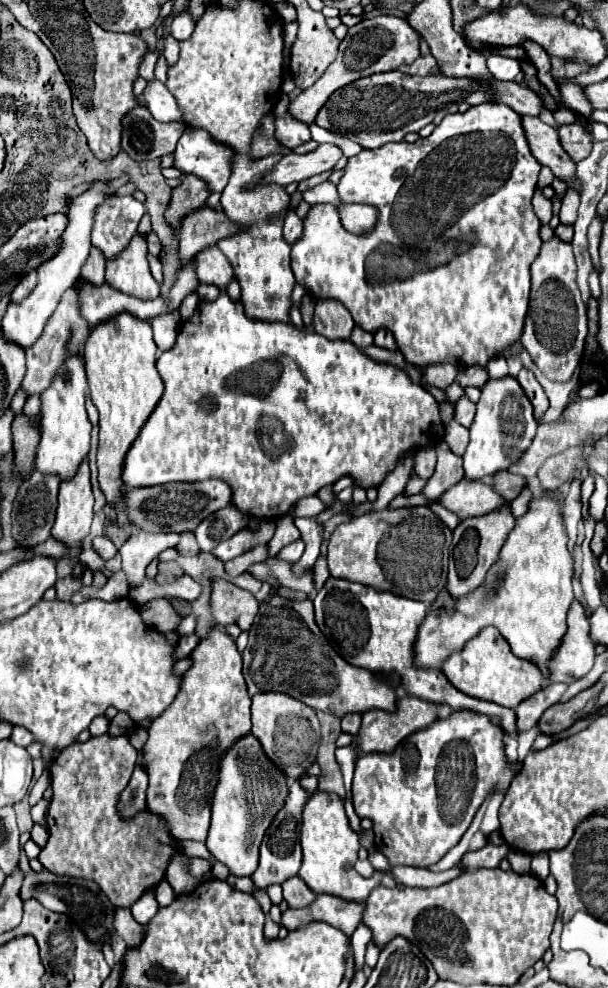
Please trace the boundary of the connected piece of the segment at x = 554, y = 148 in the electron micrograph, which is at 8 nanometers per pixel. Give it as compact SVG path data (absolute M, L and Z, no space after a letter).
M521 116L521 124L535 160L543 166L549 166L555 176L569 184L575 178L575 162L571 162L567 152L561 148L557 130L543 124L535 116Z

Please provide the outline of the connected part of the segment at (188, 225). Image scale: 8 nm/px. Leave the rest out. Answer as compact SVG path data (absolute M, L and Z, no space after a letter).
M207 206L191 210L189 214L185 214L185 218L181 218L179 222L179 254L183 264L195 256L199 250L215 244L219 238L225 238L227 234L231 234L231 230L235 230L235 226L231 226L231 222L227 222L227 216L223 212L215 212Z

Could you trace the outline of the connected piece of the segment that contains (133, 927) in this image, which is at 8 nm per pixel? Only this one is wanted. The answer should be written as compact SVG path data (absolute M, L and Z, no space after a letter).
M115 908L115 920L113 920L113 924L115 924L115 932L117 932L121 938L125 938L125 942L127 942L129 946L137 944L139 938L143 936L143 934L141 934L141 924L137 924L137 922L133 920L129 908Z

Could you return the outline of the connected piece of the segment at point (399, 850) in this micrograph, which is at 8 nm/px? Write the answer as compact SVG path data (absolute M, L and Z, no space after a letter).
M455 710L451 712L447 718L437 718L431 726L417 730L413 734L409 734L403 742L397 744L397 748L393 752L369 752L363 754L357 762L355 762L355 778L353 778L353 804L355 804L355 812L359 814L359 818L371 818L373 820L373 832L375 832L375 846L381 854L385 854L385 858L389 860L391 866L415 866L415 868L427 868L435 862L439 862L465 834L465 830L471 826L471 820L475 818L477 810L481 808L481 804L485 802L485 798L497 790L497 792L507 792L511 786L511 780L515 778L515 774L521 772L523 764L521 762L507 762L505 756L505 742L503 742L503 728L493 722L491 716L487 714L475 714L473 710Z

